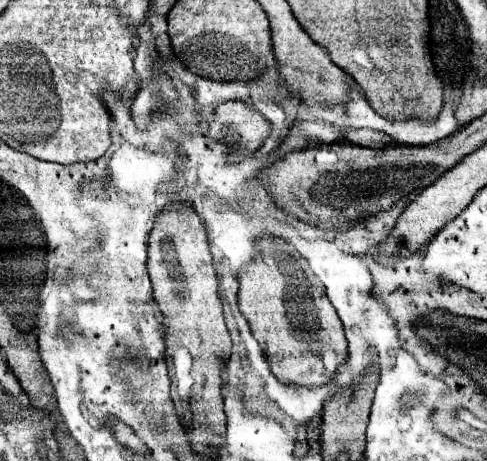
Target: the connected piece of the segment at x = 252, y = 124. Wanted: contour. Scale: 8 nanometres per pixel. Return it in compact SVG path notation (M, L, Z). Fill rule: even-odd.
M226 101L216 109L208 135L240 147L230 157L232 163L238 163L244 153L262 147L264 139L270 135L270 123L250 103Z

